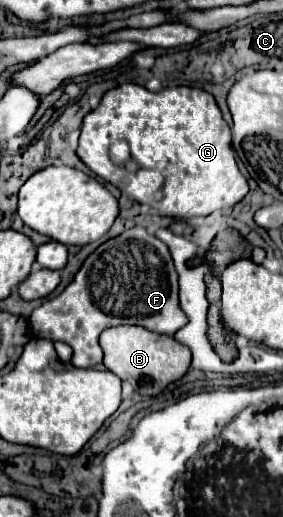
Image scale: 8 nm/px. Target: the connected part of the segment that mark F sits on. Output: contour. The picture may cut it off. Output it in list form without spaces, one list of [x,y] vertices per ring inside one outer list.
[[[136,226],[104,244],[84,260],[82,268],[62,294],[36,308],[28,320],[34,338],[70,344],[74,350],[72,364],[78,368],[92,368],[102,362],[98,336],[104,328],[134,324],[156,334],[172,336],[188,322],[178,304],[178,274],[162,240],[146,228]]]

